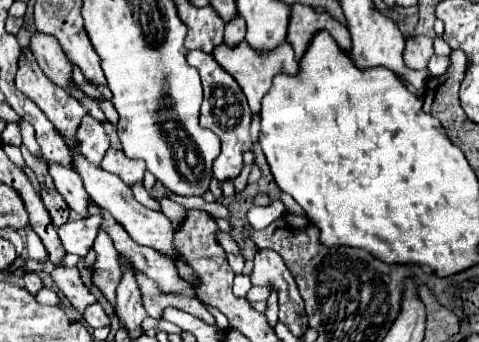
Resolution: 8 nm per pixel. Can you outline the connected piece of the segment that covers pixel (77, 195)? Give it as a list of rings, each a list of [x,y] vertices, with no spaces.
[[[50,164],[50,176],[54,178],[54,186],[56,190],[64,196],[66,204],[78,212],[82,218],[88,218],[88,204],[90,204],[90,196],[86,194],[86,188],[82,184],[82,178],[78,176],[78,172],[74,170],[66,170],[64,166],[54,166]]]

